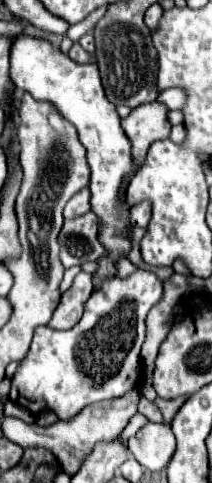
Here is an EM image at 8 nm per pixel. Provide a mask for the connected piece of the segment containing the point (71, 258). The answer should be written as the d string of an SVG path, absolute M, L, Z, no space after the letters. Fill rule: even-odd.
M92 212L64 220L58 242L64 268L80 266L104 256L104 248L98 242L98 220Z

